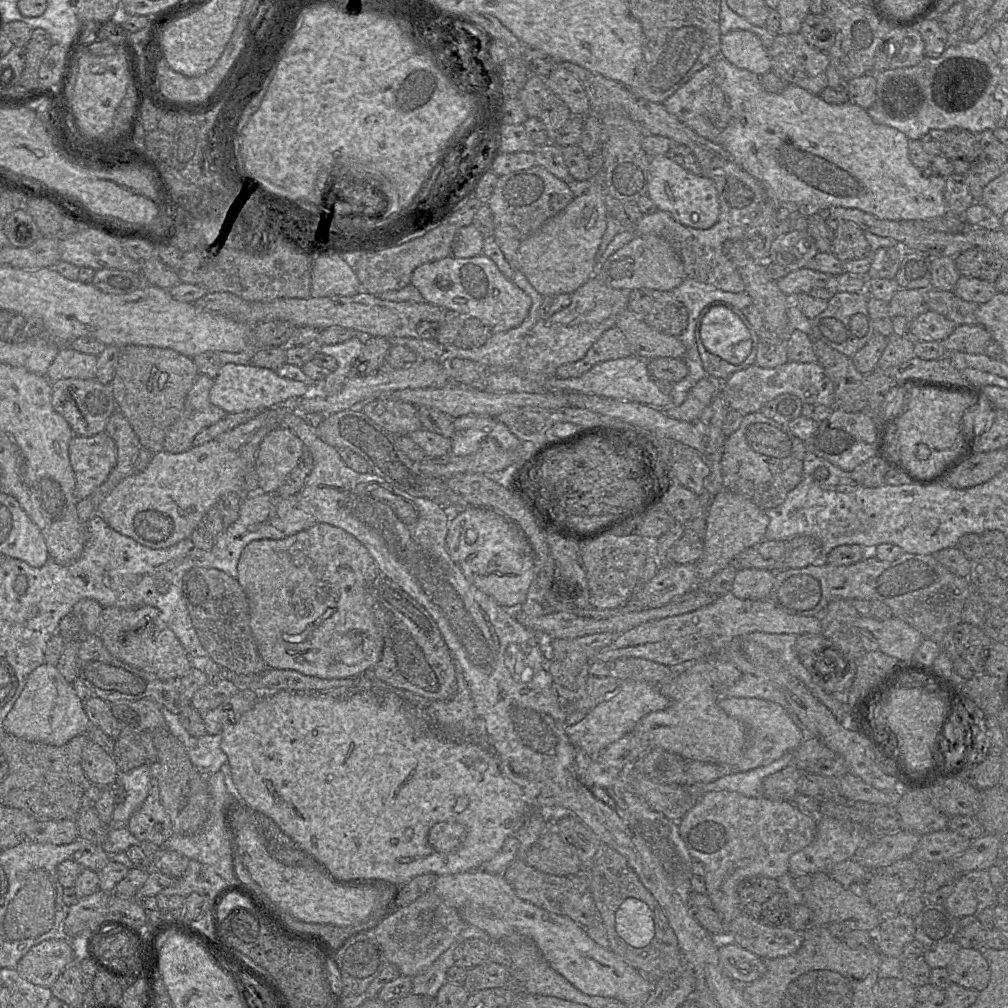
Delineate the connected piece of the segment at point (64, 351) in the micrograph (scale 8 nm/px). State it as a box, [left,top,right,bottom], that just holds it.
[45,346,97,383]

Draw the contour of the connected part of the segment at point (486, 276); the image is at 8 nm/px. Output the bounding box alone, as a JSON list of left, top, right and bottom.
[411,254,531,332]

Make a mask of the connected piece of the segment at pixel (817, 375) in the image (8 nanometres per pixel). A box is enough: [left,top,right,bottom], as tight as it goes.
[717,361,835,415]

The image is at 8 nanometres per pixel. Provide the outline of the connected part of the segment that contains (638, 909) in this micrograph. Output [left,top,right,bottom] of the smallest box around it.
[615,899,655,946]

